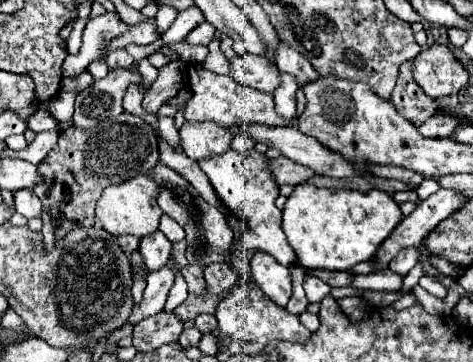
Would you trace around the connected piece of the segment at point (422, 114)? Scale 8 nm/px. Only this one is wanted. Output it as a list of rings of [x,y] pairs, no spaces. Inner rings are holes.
[[[404,62],[400,66],[398,82],[392,90],[390,100],[396,106],[396,110],[406,120],[412,120],[416,126],[430,118],[432,112],[438,108],[438,102],[430,96],[424,96],[424,92],[420,92],[420,86],[412,80],[412,62]]]

